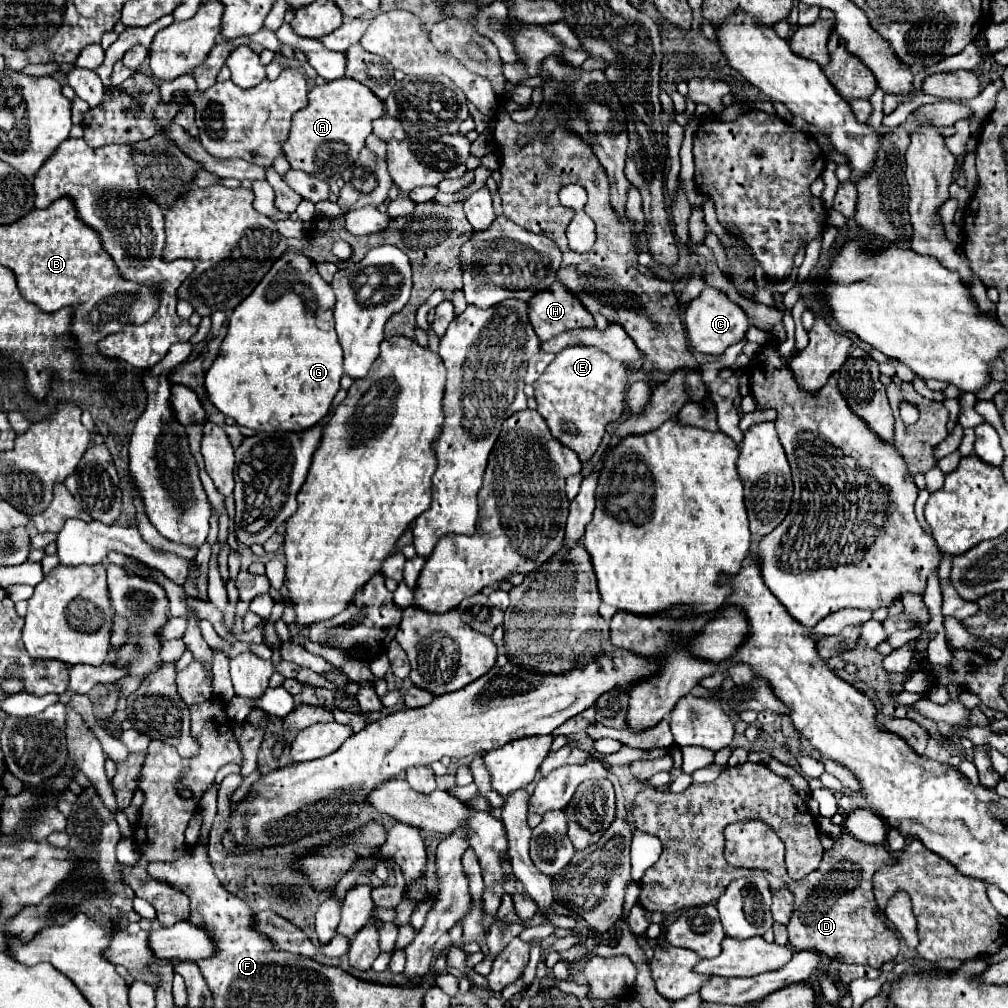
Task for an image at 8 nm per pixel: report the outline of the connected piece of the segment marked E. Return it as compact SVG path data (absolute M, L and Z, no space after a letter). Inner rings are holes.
M569 346L555 356L549 370L545 370L545 374L533 384L537 412L547 420L551 434L561 444L575 450L581 462L585 462L599 448L607 424L623 414L627 384L627 370L621 362L593 346ZM563 424L573 424L577 434L565 432Z

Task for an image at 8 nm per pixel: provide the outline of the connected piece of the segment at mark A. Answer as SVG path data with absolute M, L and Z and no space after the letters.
M337 78L333 82L327 82L325 86L315 86L309 92L309 104L307 108L299 110L293 118L291 136L285 142L285 156L293 170L303 170L307 174L325 174L325 176L339 176L343 174L353 162L357 160L357 154L361 148L365 148L365 138L371 134L371 122L375 118L381 118L385 114L385 104L361 82L353 78Z

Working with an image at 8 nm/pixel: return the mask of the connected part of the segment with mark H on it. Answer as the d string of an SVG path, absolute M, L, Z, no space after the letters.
M553 282L553 286L537 292L529 300L529 320L541 342L567 330L595 326L593 316L559 282Z

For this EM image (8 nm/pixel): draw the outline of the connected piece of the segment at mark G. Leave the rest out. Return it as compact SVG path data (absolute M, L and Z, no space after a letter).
M287 250L277 262L273 262L257 290L253 290L237 310L233 310L227 336L205 374L209 400L239 426L257 432L301 432L321 422L329 414L343 376L343 350L333 328L333 304L335 294L319 276L313 260L295 250Z

